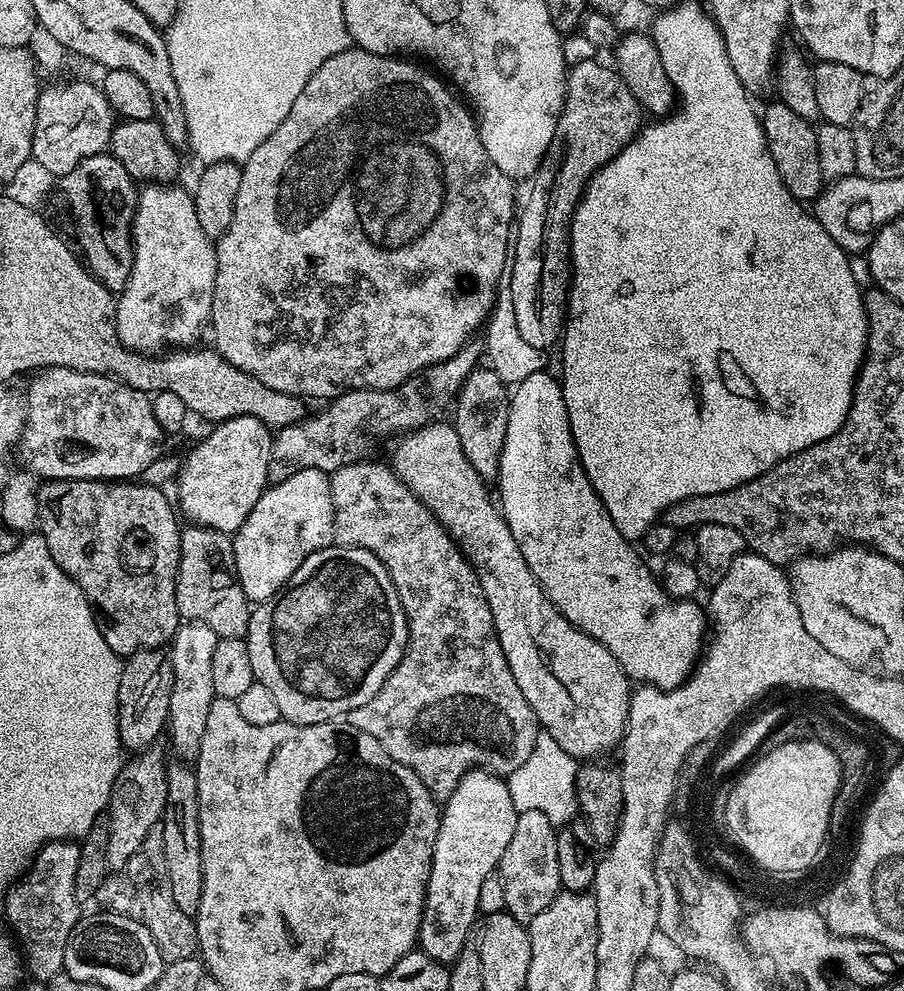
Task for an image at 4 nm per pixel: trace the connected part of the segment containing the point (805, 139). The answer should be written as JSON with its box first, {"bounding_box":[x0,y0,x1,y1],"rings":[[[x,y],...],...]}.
{"bounding_box":[762,102,826,201],"rings":[[[774,102],[765,112],[763,109],[762,123],[768,149],[774,158],[774,166],[778,166],[778,174],[782,178],[786,190],[790,190],[790,194],[798,201],[815,201],[825,187],[826,181],[818,164],[817,129],[813,123],[800,118],[798,114],[794,114],[793,110],[781,102]]]}

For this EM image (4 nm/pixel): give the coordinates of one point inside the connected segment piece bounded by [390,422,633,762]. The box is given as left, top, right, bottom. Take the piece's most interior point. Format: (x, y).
(579, 693)

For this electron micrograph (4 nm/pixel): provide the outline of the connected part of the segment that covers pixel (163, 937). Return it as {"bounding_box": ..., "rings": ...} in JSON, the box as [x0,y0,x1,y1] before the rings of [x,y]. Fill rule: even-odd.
{"bounding_box":[95,835,197,964],"rings":[[[159,835],[149,836],[146,844],[126,862],[119,873],[120,880],[105,879],[104,885],[96,891],[95,899],[101,900],[105,909],[134,918],[142,926],[146,926],[165,964],[182,962],[182,958],[197,955],[196,922],[189,913],[178,910],[174,902],[174,890],[170,890],[166,858]]]}

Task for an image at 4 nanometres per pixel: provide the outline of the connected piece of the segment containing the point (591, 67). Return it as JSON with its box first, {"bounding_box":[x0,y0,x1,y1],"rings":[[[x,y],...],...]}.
{"bounding_box":[510,59,642,350],"rings":[[[599,59],[571,65],[566,72],[564,109],[558,118],[554,138],[550,142],[544,161],[535,176],[531,177],[532,193],[528,205],[523,205],[518,216],[517,261],[514,262],[513,278],[510,281],[511,297],[514,300],[514,317],[520,335],[534,348],[548,350],[561,339],[568,311],[568,286],[570,283],[570,257],[568,254],[568,225],[588,180],[602,165],[613,160],[642,127],[642,109],[634,94],[622,82],[622,78]]]}

